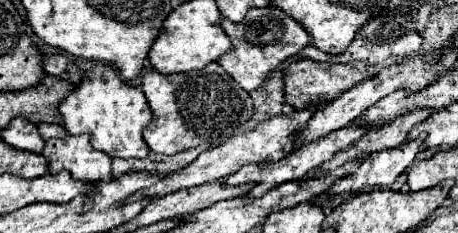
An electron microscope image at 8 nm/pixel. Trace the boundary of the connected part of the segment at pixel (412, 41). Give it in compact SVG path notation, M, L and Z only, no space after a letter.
M404 34L402 38L398 38L392 46L392 54L400 56L400 58L412 58L420 52L422 48L422 36L418 34Z

